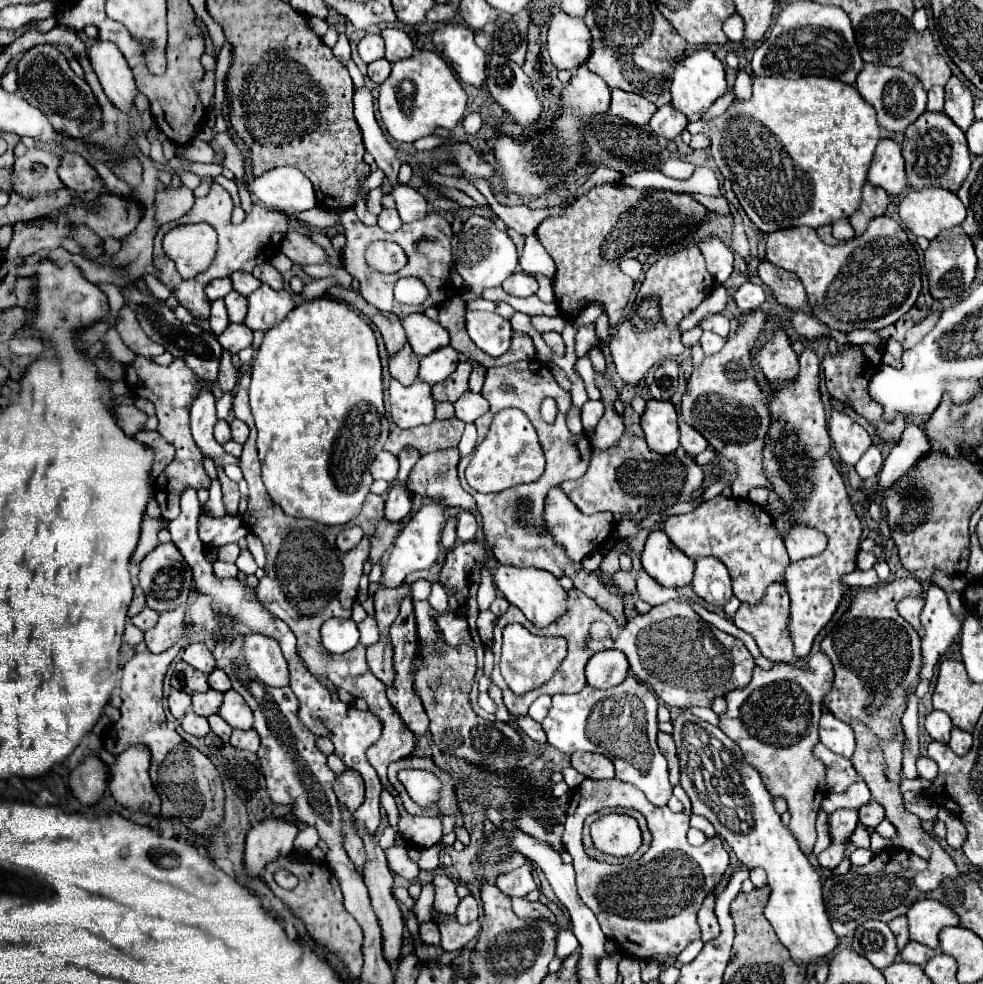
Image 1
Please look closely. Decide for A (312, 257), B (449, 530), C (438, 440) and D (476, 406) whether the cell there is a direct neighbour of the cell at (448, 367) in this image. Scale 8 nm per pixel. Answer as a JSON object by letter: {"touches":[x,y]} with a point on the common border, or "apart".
{"A":"apart","B":"apart","C":"apart","D":"apart"}

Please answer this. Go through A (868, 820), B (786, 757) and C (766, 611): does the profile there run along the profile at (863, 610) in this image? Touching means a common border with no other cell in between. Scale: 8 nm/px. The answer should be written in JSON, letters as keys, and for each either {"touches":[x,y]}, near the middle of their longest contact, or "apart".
{"A":{"touches":[880,804]},"B":{"touches":[832,677]},"C":"apart"}

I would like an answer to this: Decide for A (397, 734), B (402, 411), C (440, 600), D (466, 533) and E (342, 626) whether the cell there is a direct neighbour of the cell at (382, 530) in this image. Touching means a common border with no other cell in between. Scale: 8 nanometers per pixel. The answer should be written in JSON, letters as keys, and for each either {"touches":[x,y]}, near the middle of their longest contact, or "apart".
{"A":{"touches":[370,535]},"B":"apart","C":"apart","D":"apart","E":"apart"}

